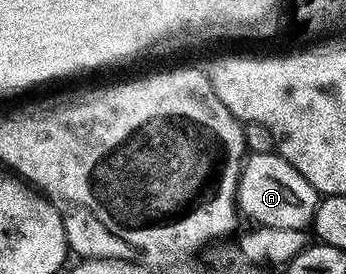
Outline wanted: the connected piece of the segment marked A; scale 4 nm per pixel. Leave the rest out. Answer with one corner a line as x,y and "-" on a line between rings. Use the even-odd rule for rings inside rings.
275,152
250,153
242,167
241,181
238,184
240,198
238,211
245,217
249,216
256,225
281,229
306,229
313,221
321,194
317,191
290,162

